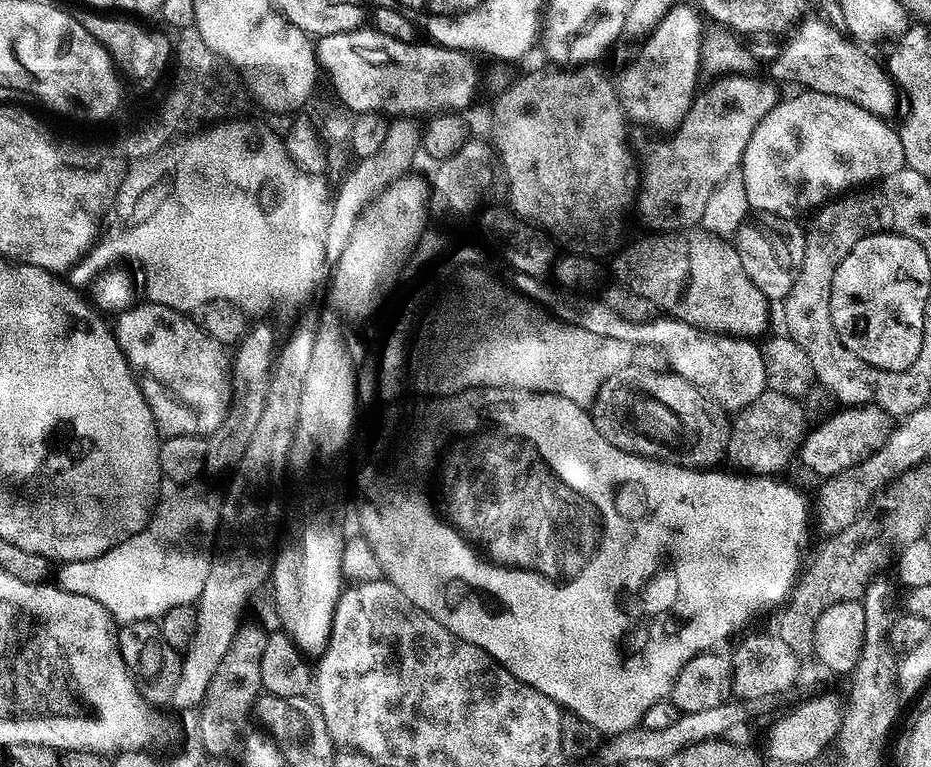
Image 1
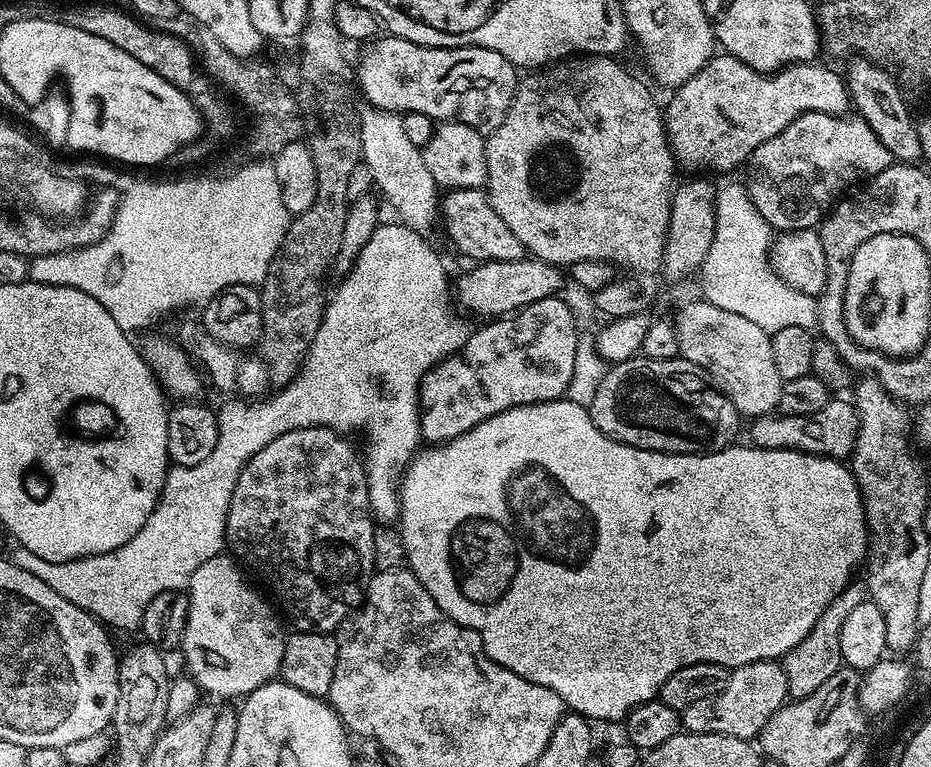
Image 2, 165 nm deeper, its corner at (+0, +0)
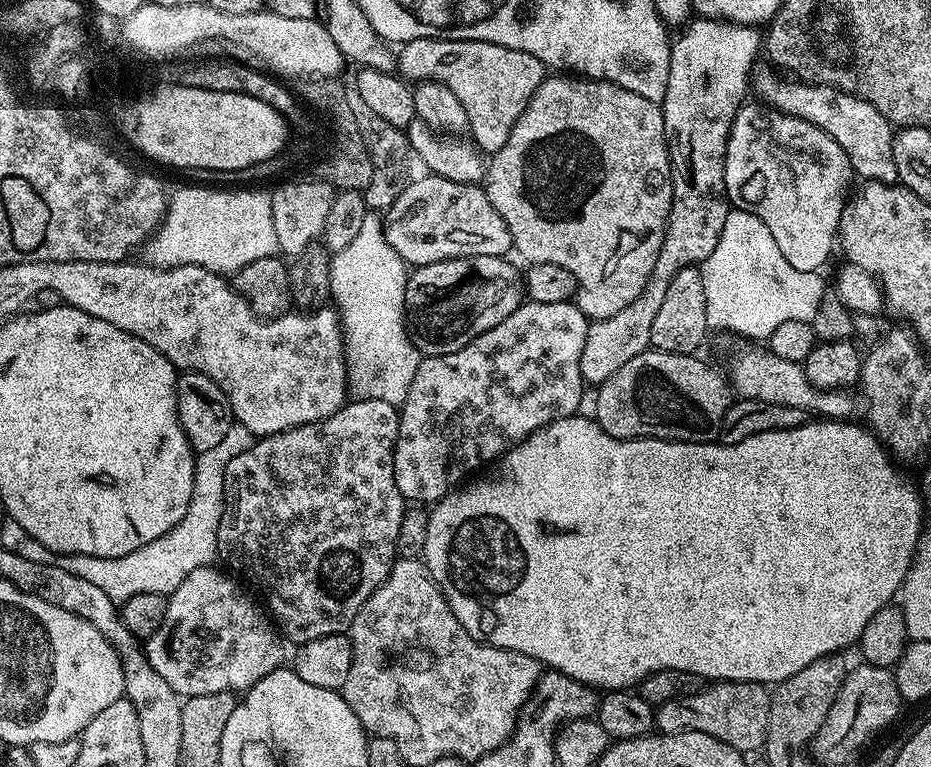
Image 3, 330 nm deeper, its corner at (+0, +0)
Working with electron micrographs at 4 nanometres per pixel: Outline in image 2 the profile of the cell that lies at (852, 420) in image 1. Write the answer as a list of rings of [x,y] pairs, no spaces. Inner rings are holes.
[[[844,398],[829,399],[826,406],[808,412],[805,416],[791,414],[769,414],[757,416],[748,428],[747,443],[754,448],[782,450],[797,448],[799,452],[809,452],[815,456],[829,456],[835,460],[851,457],[856,441],[856,406]]]

